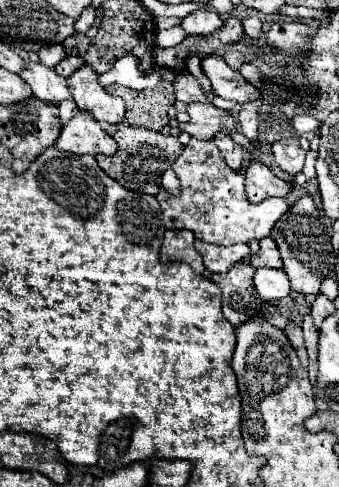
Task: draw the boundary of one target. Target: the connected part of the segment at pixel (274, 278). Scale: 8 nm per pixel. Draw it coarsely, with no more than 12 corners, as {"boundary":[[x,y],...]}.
{"boundary":[[257,269],[255,289],[263,299],[291,293],[283,269]]}

